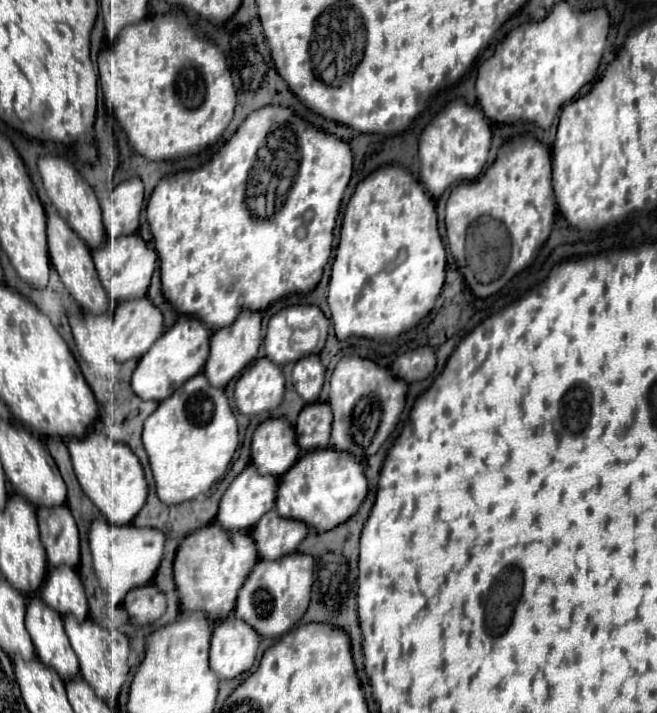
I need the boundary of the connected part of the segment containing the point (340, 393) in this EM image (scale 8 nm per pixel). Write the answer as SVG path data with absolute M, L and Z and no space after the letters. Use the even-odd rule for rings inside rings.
M345 356L331 376L329 406L333 410L333 448L349 452L359 462L373 456L399 424L405 396L407 384L393 378L387 368L379 368L375 362L359 356Z

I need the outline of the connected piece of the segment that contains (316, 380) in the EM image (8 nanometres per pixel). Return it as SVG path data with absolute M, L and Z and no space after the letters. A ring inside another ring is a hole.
M319 356L301 358L293 368L293 386L307 404L317 402L319 392L323 388L323 380L325 380L325 368Z

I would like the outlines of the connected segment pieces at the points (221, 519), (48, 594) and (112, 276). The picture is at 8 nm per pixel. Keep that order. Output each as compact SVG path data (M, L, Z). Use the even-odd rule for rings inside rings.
M249 464L233 482L231 486L225 490L221 504L219 504L219 514L215 518L215 522L225 528L227 532L249 532L249 528L253 528L257 524L257 520L269 512L273 508L273 500L277 494L277 478L275 476L265 476L259 474L257 468L253 464Z
M51 568L41 588L41 598L61 616L73 616L77 622L87 618L87 598L79 574L73 568Z
M123 236L115 242L105 242L99 250L93 252L93 262L99 274L99 280L111 300L111 304L119 304L125 300L145 298L151 276L155 272L157 254L139 238L139 236Z

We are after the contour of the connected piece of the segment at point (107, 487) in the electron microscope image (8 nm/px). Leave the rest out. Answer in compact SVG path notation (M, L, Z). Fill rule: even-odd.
M95 432L85 438L69 438L67 448L83 492L99 508L107 522L117 526L131 524L147 500L147 482L137 456L125 444L115 444Z

